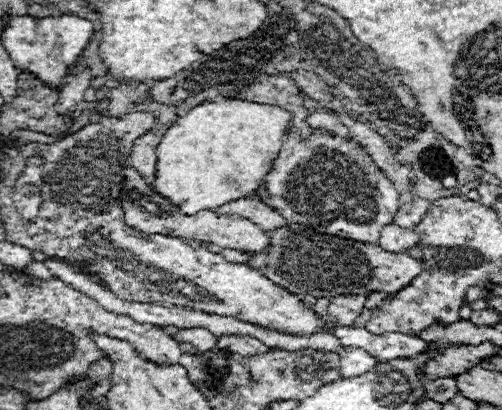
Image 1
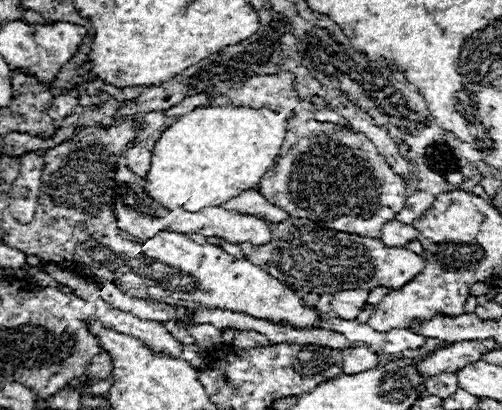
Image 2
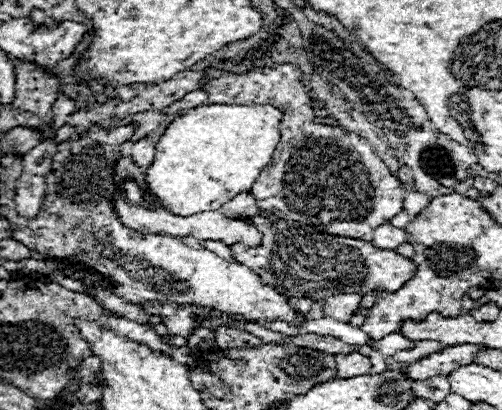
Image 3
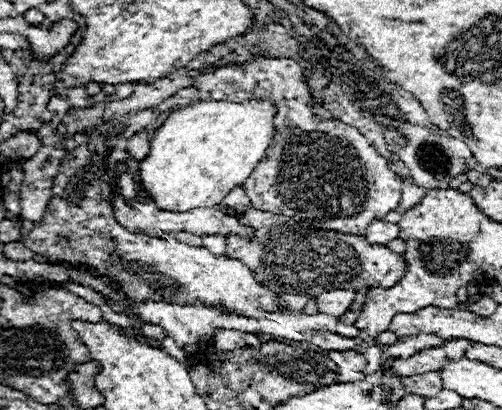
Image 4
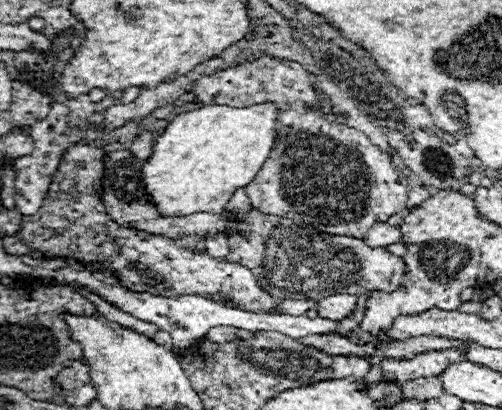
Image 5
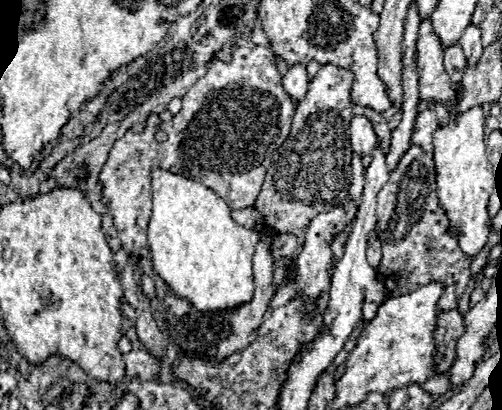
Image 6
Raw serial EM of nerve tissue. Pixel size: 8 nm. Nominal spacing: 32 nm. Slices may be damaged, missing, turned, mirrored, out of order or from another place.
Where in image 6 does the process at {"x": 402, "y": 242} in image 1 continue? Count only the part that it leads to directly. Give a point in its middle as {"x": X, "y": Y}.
{"x": 296, "y": 82}

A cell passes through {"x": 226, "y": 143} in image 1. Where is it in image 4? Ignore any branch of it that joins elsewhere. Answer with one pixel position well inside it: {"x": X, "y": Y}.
{"x": 203, "y": 152}

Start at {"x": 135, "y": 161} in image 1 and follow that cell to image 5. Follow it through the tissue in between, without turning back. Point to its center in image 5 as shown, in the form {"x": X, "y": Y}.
{"x": 143, "y": 148}

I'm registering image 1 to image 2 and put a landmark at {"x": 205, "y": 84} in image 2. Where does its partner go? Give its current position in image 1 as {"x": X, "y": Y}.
{"x": 210, "y": 80}

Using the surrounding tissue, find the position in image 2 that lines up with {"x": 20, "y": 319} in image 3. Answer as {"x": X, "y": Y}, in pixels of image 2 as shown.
{"x": 15, "y": 323}

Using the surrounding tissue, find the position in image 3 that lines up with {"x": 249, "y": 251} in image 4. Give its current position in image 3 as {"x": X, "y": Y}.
{"x": 253, "y": 255}

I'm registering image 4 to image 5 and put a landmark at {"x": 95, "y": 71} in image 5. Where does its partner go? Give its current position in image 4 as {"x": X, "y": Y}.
{"x": 91, "y": 67}

